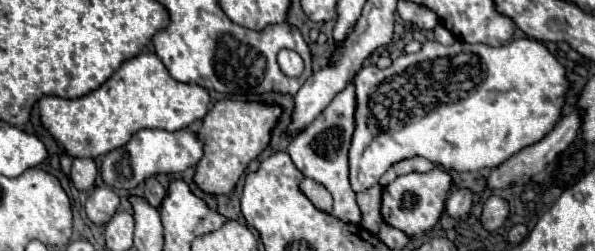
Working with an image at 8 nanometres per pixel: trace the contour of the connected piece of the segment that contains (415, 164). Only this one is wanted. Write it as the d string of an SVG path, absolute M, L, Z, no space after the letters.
M409 158L409 160L403 160L403 162L397 162L395 166L391 166L391 170L387 170L383 174L383 178L379 180L381 186L387 186L391 184L397 176L403 176L403 174L409 174L409 172L431 172L435 166L431 162L427 162L425 158Z

